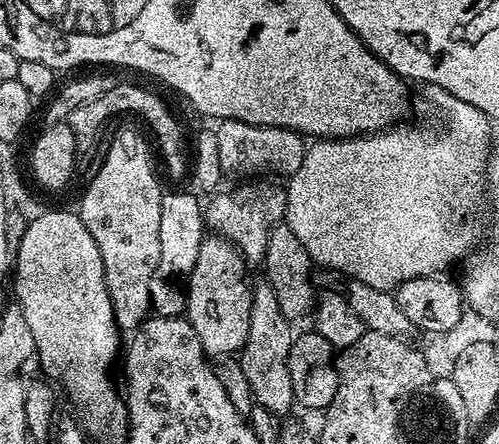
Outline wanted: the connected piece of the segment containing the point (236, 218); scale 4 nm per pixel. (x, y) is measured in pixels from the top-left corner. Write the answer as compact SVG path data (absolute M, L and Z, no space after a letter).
M254 179L249 183L238 183L235 189L227 193L218 191L205 206L206 228L211 234L231 241L241 252L247 262L265 262L268 251L270 232L286 216L286 191L281 184L270 179Z

